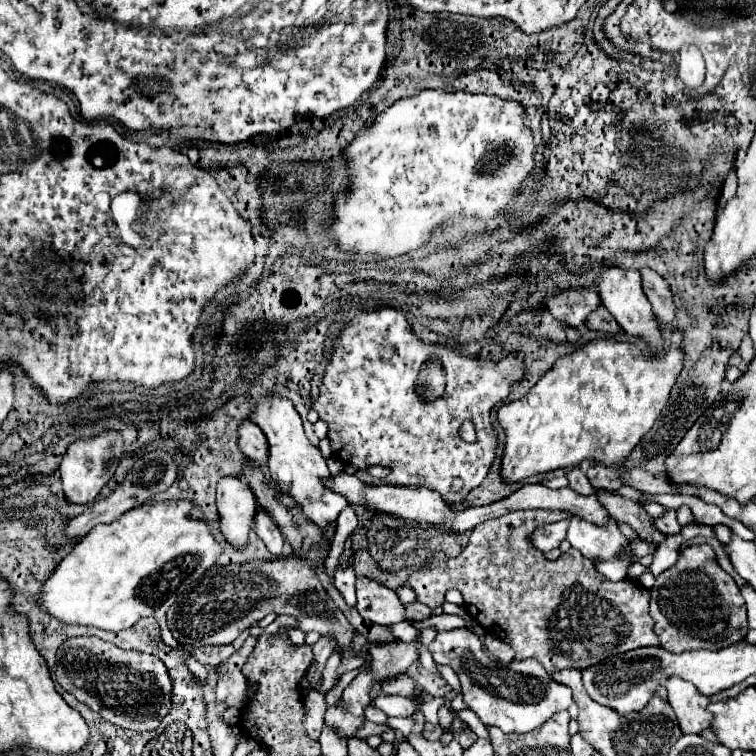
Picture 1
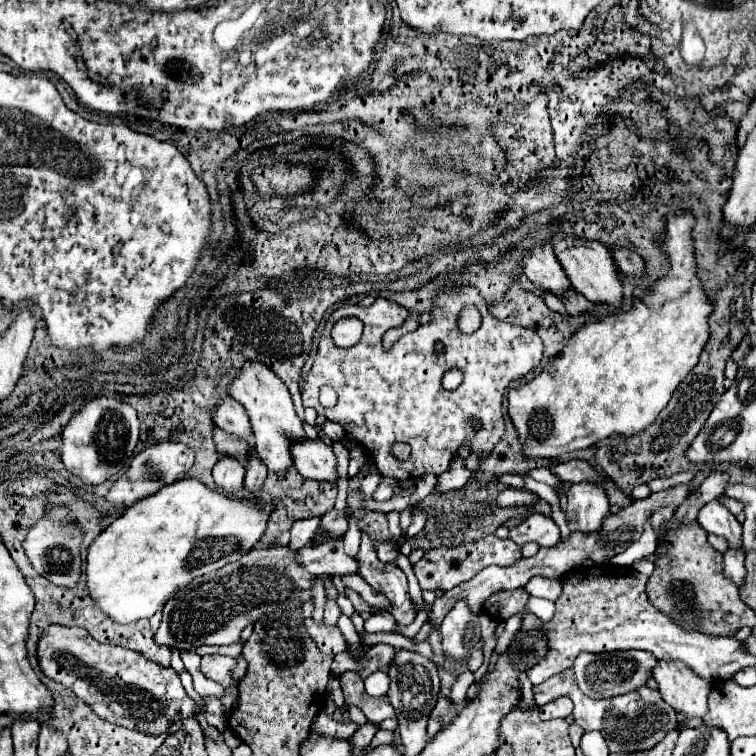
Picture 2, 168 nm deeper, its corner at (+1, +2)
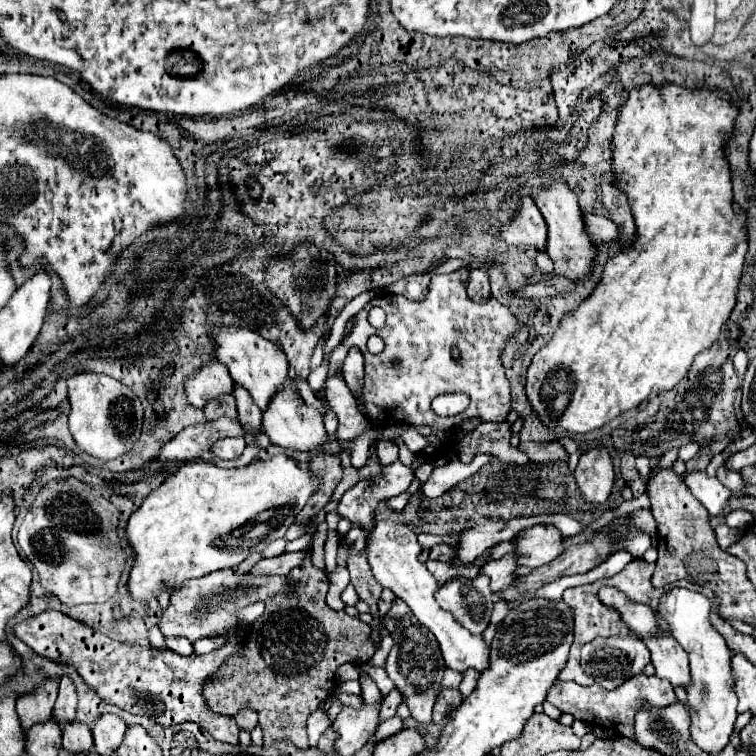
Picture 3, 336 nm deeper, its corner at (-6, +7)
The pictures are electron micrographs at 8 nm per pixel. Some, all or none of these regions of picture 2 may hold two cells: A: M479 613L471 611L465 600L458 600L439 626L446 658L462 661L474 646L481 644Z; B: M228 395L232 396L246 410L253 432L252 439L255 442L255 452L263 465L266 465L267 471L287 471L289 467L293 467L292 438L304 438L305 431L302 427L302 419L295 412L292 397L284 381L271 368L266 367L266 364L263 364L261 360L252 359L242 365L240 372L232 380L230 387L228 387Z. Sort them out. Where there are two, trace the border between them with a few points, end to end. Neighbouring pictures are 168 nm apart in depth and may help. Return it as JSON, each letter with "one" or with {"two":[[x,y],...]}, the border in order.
{"A":"one","B":"one"}

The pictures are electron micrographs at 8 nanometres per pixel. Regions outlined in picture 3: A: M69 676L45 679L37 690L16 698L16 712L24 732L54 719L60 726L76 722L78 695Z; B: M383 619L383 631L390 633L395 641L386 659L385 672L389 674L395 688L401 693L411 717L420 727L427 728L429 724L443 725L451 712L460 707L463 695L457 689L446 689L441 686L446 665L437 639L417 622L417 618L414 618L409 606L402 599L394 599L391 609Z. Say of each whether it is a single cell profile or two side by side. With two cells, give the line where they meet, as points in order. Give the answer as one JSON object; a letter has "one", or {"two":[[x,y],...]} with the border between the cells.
{"A":{"two":[[59,679],[57,694],[51,712],[52,717]]},"B":{"two":[[442,688],[432,706],[432,723]]}}

